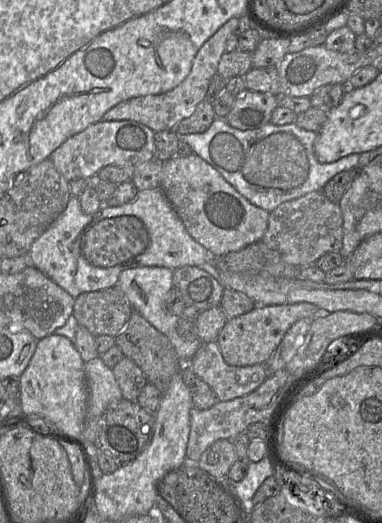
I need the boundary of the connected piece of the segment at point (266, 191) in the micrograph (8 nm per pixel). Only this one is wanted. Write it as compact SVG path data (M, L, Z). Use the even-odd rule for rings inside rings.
M216 116L215 120L212 122L210 127L205 132L188 134L188 135L179 135L179 137L181 141L184 141L188 145L190 145L190 147L193 150L193 153L197 154L207 163L209 163L212 167L214 167L224 177L224 179L227 182L229 182L250 203L270 213L283 202L299 198L313 191L322 191L324 185L336 174L342 171L356 168L359 164L359 158L360 158L360 155L356 153L356 154L350 154L348 156L344 156L338 159L337 161L331 163L320 163L316 159L316 156L314 154L314 141L317 137L317 132L300 128L295 123L284 124L284 125L273 125L269 123L267 125L252 130L239 130L237 128L230 126L225 119L220 119Z

